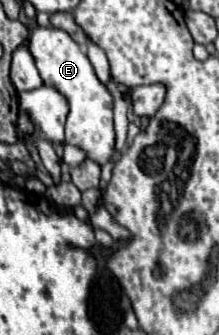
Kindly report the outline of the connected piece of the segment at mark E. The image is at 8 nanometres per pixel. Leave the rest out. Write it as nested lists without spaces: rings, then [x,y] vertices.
[[[35,27],[31,31],[29,43],[43,83],[55,87],[69,103],[69,115],[65,123],[65,143],[81,147],[87,153],[87,159],[105,165],[115,153],[113,99],[109,89],[99,81],[87,55],[65,31],[55,27]]]

